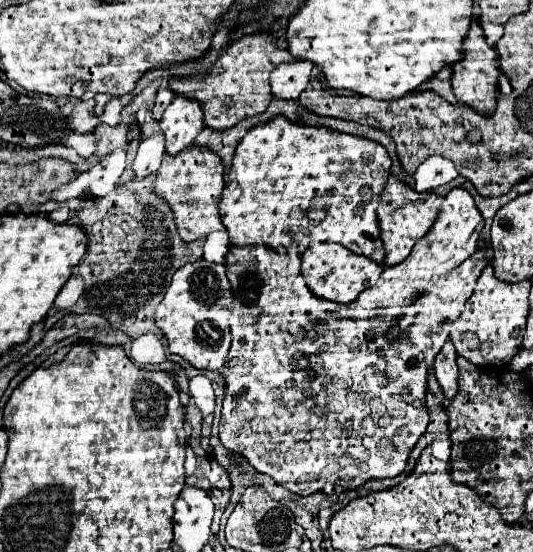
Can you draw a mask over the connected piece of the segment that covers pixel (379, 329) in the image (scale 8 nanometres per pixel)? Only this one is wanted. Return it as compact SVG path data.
M466 188L450 190L444 198L434 226L412 248L410 256L400 262L410 264L403 268L406 272L410 270L412 277L409 278L413 288L408 285L408 289L414 289L414 296L376 296L376 292L366 289L350 304L338 304L332 300L316 298L314 292L302 280L298 254L276 252L266 244L238 248L234 256L230 256L228 252L226 274L230 286L234 288L234 306L230 318L230 360L226 360L226 366L222 368L222 376L226 380L220 420L222 444L228 450L244 456L258 472L272 476L278 484L302 496L322 490L322 484L312 488L298 486L306 482L320 480L324 484L330 482L348 490L358 488L370 478L392 478L404 472L410 450L428 426L428 366L422 362L420 348L414 346L404 332L396 340L403 342L397 343L397 350L390 348L384 334L388 330L388 324L392 324L394 318L402 318L406 306L412 304L418 296L422 296L428 288L432 288L438 278L444 278L444 284L448 282L448 292L452 292L456 286L456 306L460 306L460 314L466 310L466 304L476 290L478 278L472 280L470 276L466 276L468 268L462 268L462 264L478 250L482 228L484 218L478 212L472 194Z

